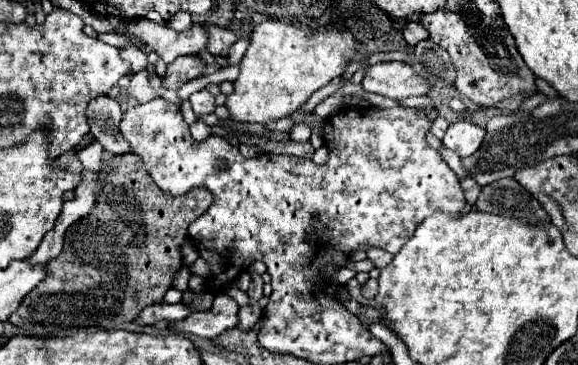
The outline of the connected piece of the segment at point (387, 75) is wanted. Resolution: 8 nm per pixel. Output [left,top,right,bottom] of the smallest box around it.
[361,61,429,99]

